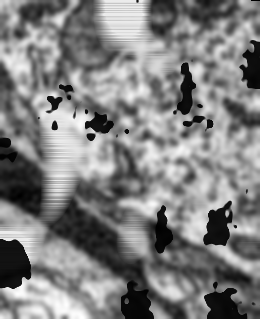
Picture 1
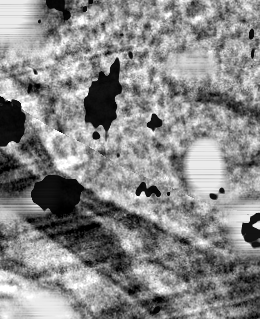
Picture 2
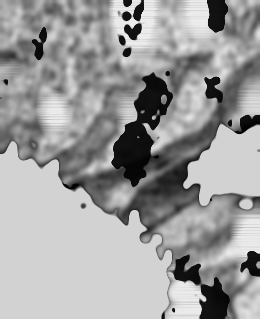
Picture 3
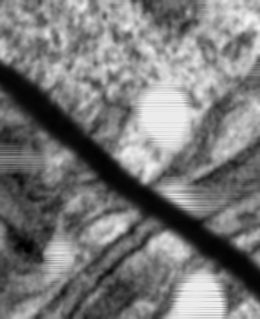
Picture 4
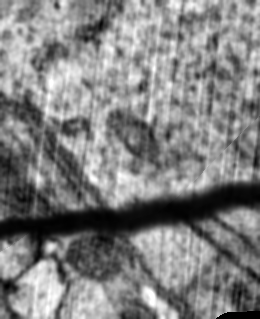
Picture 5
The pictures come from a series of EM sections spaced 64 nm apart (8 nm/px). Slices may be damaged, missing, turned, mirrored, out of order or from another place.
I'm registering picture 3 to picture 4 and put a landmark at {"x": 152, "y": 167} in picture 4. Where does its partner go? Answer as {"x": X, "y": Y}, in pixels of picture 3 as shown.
{"x": 164, "y": 134}

